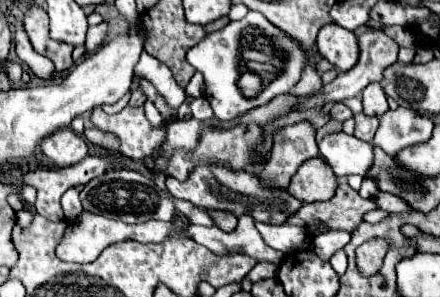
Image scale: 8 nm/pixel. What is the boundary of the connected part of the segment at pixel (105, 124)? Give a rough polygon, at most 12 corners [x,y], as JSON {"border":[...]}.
{"border":[[144,109],[92,115],[94,127],[120,137],[122,157],[142,161],[164,125],[152,127]]}

